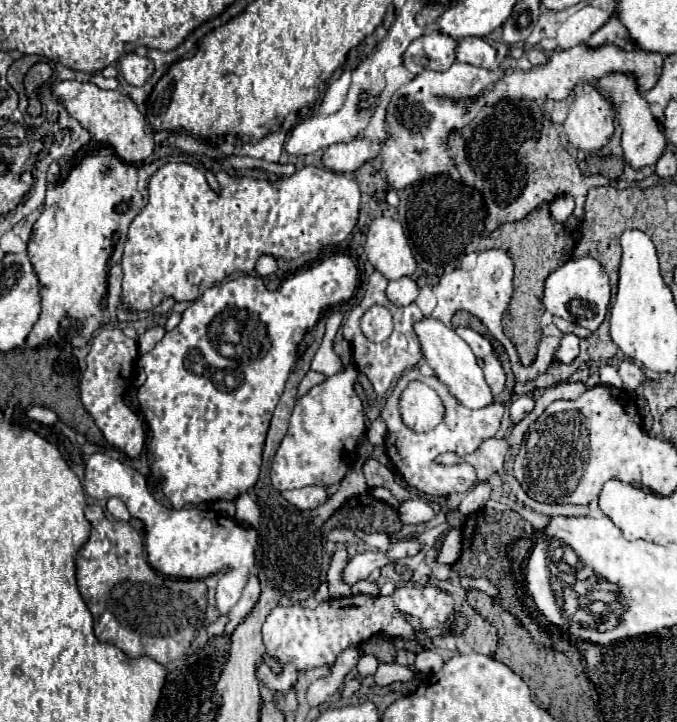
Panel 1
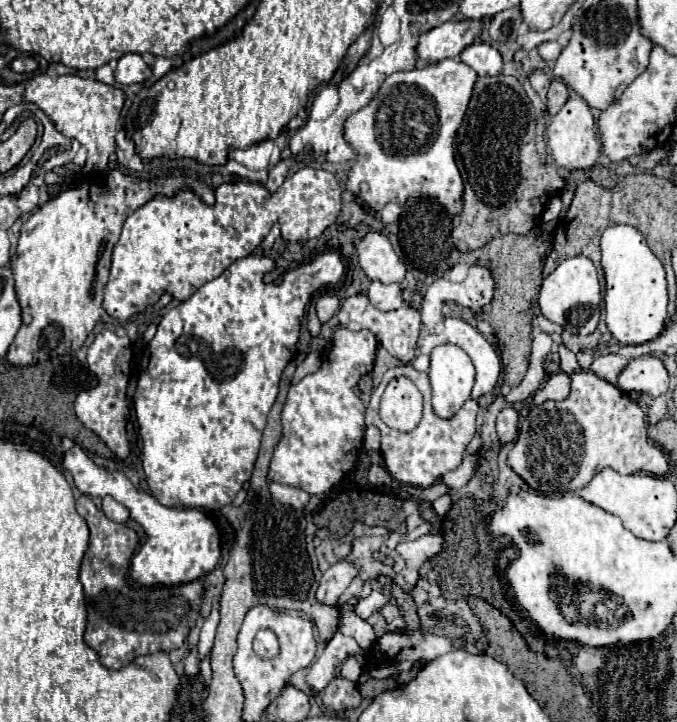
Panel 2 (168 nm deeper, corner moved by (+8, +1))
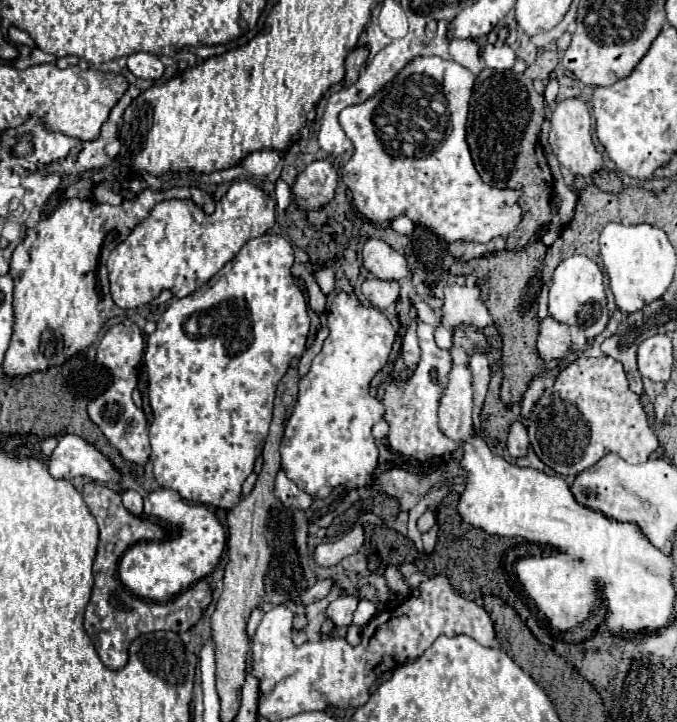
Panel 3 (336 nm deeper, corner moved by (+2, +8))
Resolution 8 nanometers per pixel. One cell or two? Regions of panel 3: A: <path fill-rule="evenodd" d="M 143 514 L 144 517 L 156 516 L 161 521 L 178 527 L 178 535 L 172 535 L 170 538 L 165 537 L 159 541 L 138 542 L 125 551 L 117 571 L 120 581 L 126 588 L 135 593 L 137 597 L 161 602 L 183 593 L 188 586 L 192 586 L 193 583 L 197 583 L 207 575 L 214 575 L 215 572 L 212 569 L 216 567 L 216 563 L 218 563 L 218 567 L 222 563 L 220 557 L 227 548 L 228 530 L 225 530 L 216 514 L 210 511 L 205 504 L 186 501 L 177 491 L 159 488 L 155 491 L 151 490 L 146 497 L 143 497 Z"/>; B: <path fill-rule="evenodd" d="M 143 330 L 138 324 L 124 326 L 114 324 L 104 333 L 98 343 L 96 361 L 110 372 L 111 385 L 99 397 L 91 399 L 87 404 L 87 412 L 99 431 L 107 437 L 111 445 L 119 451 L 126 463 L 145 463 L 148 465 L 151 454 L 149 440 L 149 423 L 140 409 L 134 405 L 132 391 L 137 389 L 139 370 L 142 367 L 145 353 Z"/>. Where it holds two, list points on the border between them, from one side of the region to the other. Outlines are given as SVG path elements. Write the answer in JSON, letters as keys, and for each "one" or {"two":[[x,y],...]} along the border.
{"A":"one","B":"one"}

